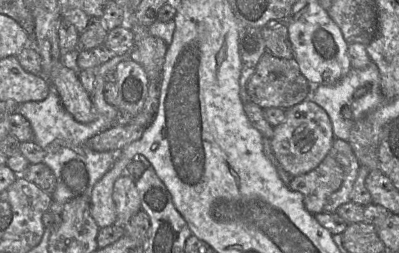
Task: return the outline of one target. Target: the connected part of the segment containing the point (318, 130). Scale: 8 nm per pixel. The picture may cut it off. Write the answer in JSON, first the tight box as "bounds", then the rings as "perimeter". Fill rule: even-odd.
{"bounds":[272,98,335,178],"perimeter":[[[310,98],[286,109],[284,120],[274,127],[272,151],[282,168],[293,178],[315,169],[329,154],[335,136],[326,111]]]}

